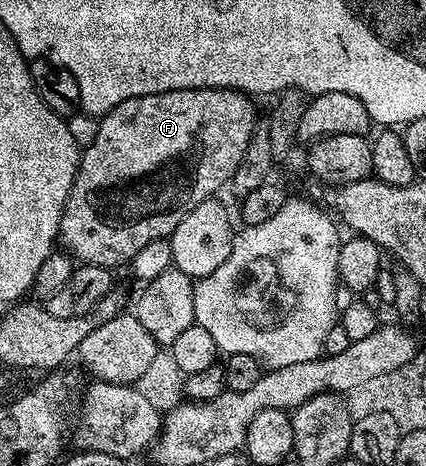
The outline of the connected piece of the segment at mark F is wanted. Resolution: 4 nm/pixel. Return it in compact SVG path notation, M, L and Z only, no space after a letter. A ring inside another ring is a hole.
M179 89L178 91L166 91L165 93L155 93L154 95L142 95L134 99L126 99L118 103L99 118L98 136L94 143L83 146L80 154L80 170L76 172L76 178L72 184L72 190L68 196L68 202L64 204L64 214L60 220L59 244L77 262L86 265L106 265L117 267L116 265L127 266L146 247L146 243L154 243L171 238L173 231L198 207L198 203L211 201L217 196L220 188L227 186L235 175L236 168L243 162L247 151L247 144L250 143L251 135L258 126L256 120L256 109L252 106L253 98L245 95L238 89Z

